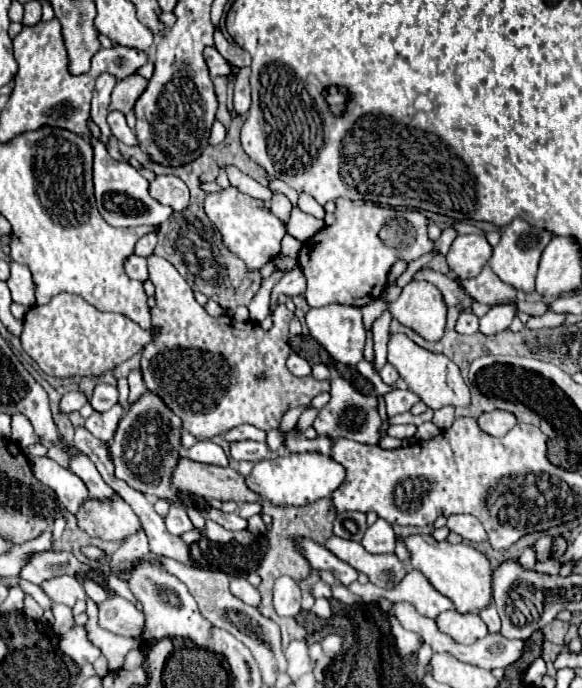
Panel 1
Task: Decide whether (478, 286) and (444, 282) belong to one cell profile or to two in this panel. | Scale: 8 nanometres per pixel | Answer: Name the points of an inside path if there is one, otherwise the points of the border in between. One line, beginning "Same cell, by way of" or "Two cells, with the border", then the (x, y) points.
Two cells, with the border (457, 278), (462, 288), (474, 300)

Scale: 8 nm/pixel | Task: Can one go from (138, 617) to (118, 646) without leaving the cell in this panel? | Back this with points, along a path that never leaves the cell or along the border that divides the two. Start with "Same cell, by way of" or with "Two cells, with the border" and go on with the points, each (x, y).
Two cells, with the border (98, 604), (98, 624), (104, 630), (109, 630), (112, 634), (118, 636), (135, 639)

